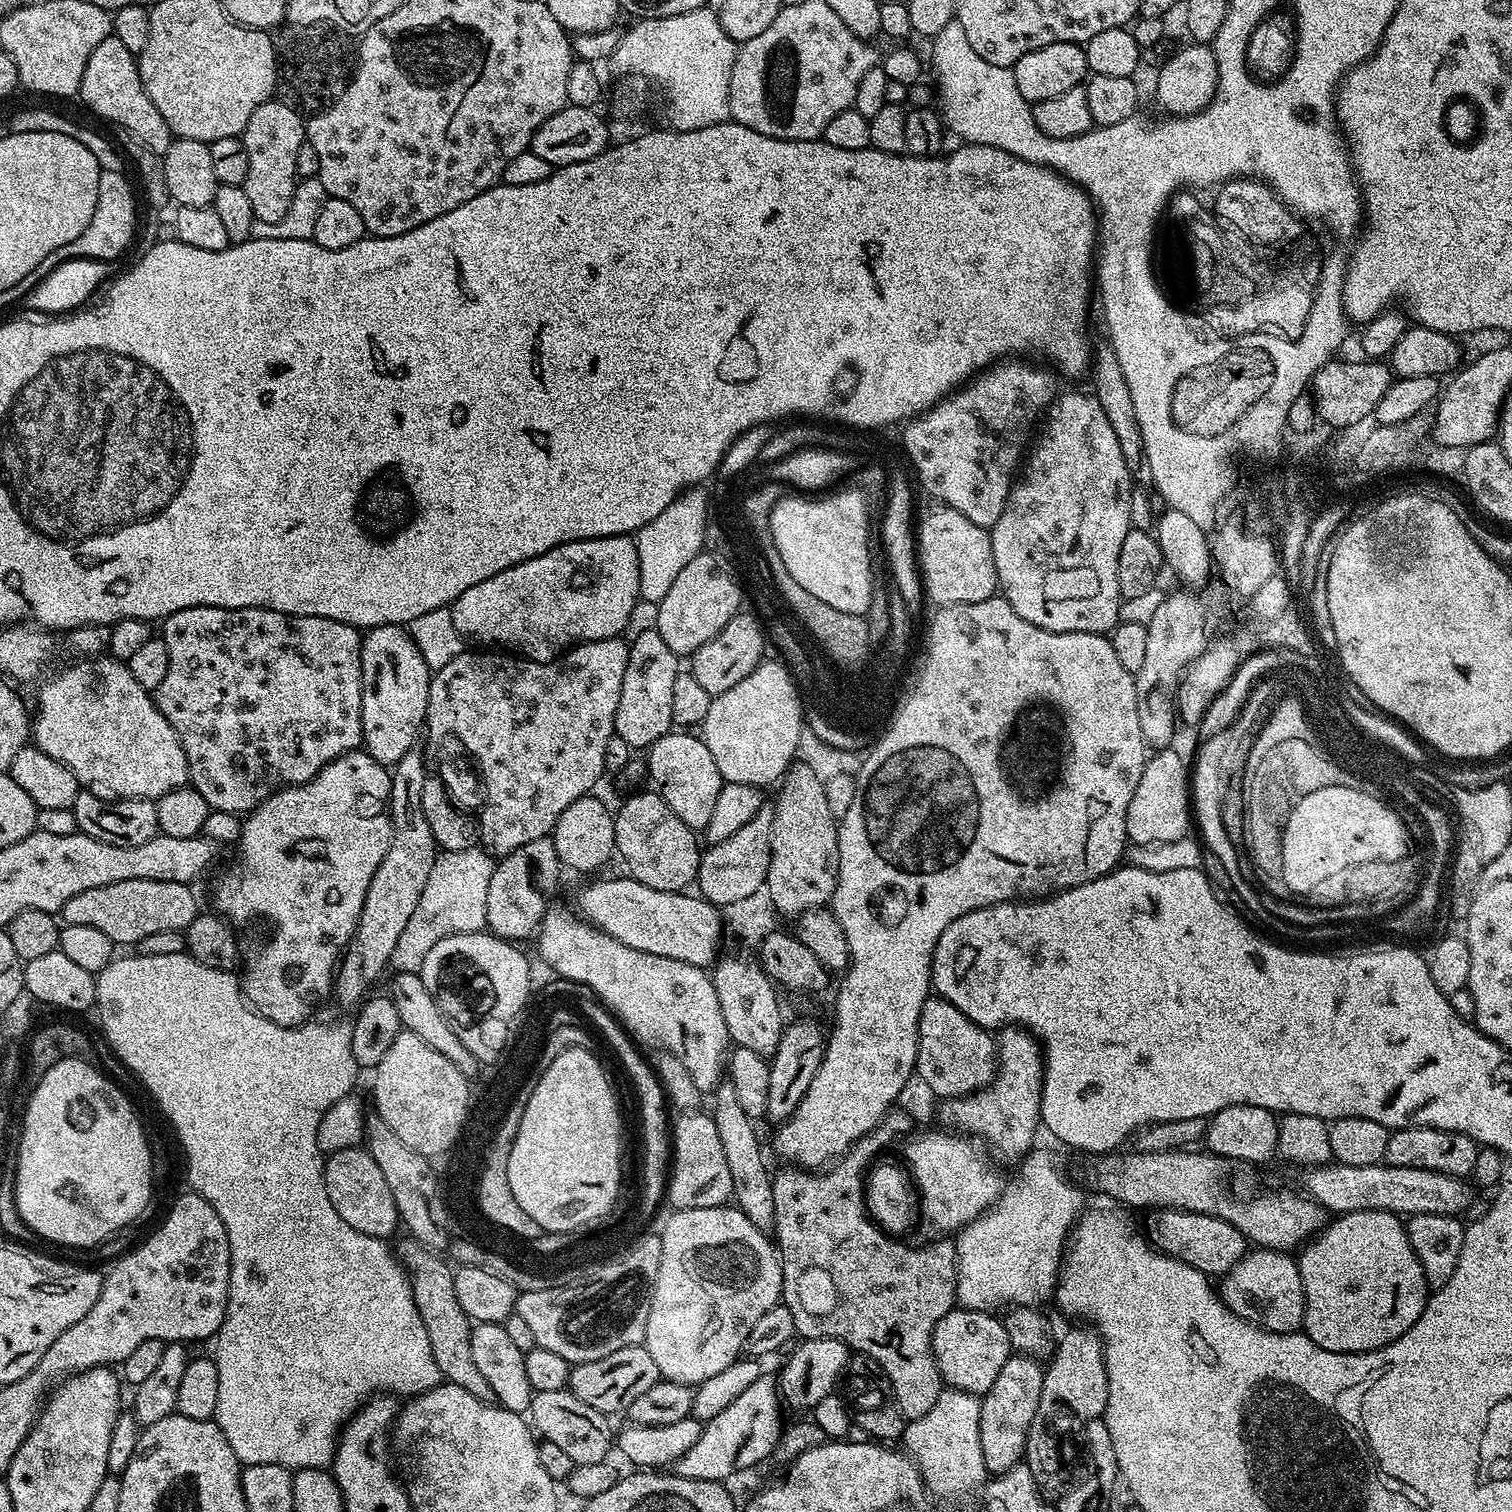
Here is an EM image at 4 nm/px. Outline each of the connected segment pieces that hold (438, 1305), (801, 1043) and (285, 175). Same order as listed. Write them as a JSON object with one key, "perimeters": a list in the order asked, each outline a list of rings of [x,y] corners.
{"perimeters":[[[[404,1238],[400,1252],[398,1248],[398,1259],[412,1281],[414,1302],[418,1306],[418,1314],[422,1314],[422,1324],[426,1326],[426,1335],[430,1338],[430,1350],[434,1350],[434,1362],[438,1362],[438,1370],[447,1383],[470,1390],[470,1394],[479,1400],[495,1401],[496,1395],[494,1390],[490,1390],[490,1382],[486,1382],[486,1377],[474,1363],[474,1354],[470,1350],[470,1334],[474,1324],[462,1310],[458,1294],[454,1294],[453,1265],[448,1265],[440,1256],[443,1255],[417,1244],[411,1238]]],[[[796,1020],[785,1027],[778,1042],[778,1050],[770,1058],[770,1084],[766,1097],[767,1119],[783,1122],[794,1114],[798,1102],[802,1102],[802,1094],[810,1090],[810,1082],[814,1074],[818,1074],[818,1066],[824,1057],[826,1043],[825,1029],[820,1029],[812,1020]]],[[[279,98],[267,100],[258,106],[258,110],[254,110],[254,114],[250,114],[250,122],[246,122],[242,139],[248,159],[248,177],[243,185],[246,198],[250,198],[250,206],[254,206],[257,220],[278,222],[286,218],[290,198],[294,198],[298,183],[298,146],[306,143],[305,117]]]]}

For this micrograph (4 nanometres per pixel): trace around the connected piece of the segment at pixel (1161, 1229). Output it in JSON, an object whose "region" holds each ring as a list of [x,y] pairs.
{"region":[[[1166,1208],[1155,1216],[1151,1236],[1155,1247],[1175,1260],[1185,1260],[1209,1278],[1222,1278],[1250,1251],[1250,1241],[1234,1225],[1217,1216],[1183,1212],[1181,1208]]]}

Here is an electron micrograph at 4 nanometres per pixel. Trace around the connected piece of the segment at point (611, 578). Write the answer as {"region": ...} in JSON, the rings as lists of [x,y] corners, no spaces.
{"region":[[[631,535],[627,536],[607,536],[606,538],[590,538],[589,540],[575,540],[566,542],[557,548],[551,548],[546,554],[538,554],[518,566],[510,566],[494,578],[486,578],[486,582],[478,582],[478,586],[470,586],[470,590],[458,597],[450,606],[453,614],[454,627],[458,634],[463,636],[465,641],[471,642],[476,646],[495,646],[497,649],[507,649],[509,653],[519,654],[525,660],[537,660],[545,664],[548,660],[554,660],[565,650],[573,647],[577,642],[585,640],[611,640],[619,637],[624,631],[626,622],[630,622],[630,614],[634,610],[637,600],[640,599],[640,586],[638,576],[638,550],[636,541]]]}

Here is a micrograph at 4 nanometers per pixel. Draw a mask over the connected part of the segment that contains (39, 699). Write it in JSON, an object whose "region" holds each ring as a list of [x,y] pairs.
{"region":[[[108,654],[80,658],[72,663],[76,664],[58,669],[36,696],[36,712],[34,708],[34,719],[30,724],[35,747],[65,764],[81,785],[91,786],[112,798],[155,802],[162,794],[185,787],[189,783],[188,759],[182,750],[182,742],[178,742],[178,734],[174,734],[170,722],[166,722],[164,715],[156,709],[153,693],[138,686],[127,663],[114,660]]]}

